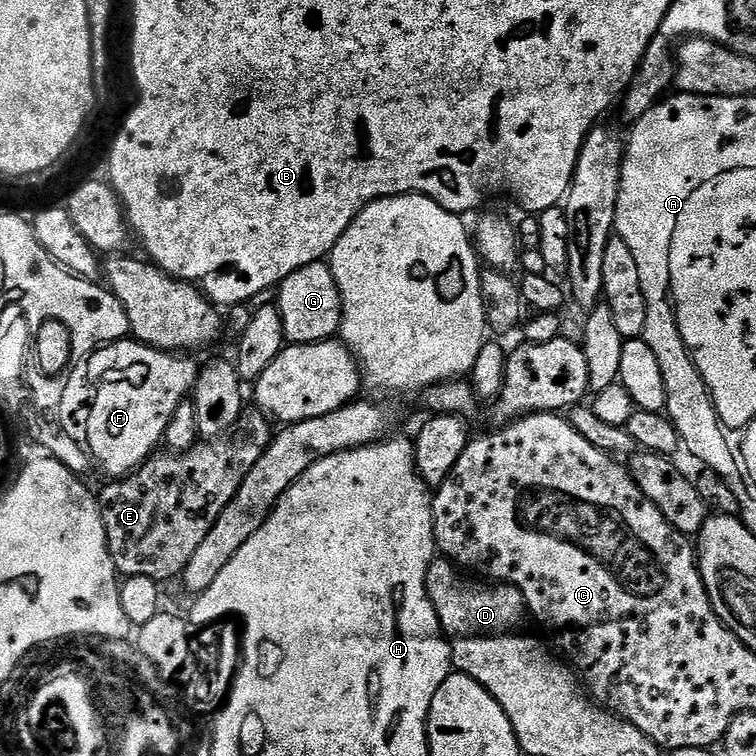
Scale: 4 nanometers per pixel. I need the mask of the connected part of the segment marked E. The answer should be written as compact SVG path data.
M245 410L232 430L219 440L197 442L187 452L153 455L131 476L108 482L98 492L98 503L104 514L108 553L112 556L117 573L124 578L141 576L157 582L172 580L175 576L177 579L190 558L194 558L194 550L198 550L198 546L202 546L206 539L206 534L210 534L210 526L218 522L218 514L222 514L230 498L238 494L238 486L242 486L246 474L254 470L254 462L262 458L262 454L272 443L273 435L274 428L269 417L259 410Z

